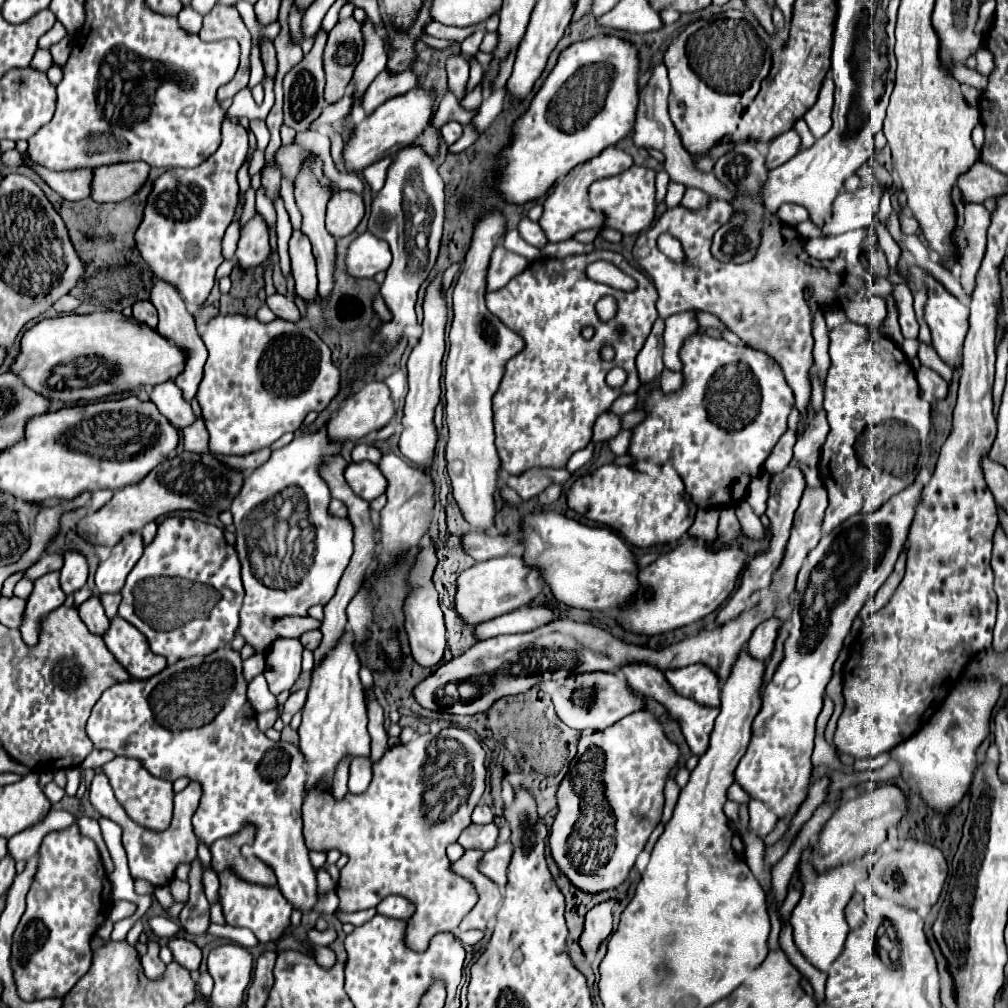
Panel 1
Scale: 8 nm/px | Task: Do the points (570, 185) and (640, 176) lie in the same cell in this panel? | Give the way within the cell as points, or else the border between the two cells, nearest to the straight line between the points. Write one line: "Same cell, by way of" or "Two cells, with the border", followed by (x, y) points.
Two cells, with the border (592, 210), (588, 203), (589, 186), (601, 178), (610, 178), (611, 176), (621, 174), (621, 172), (628, 170), (634, 164)

